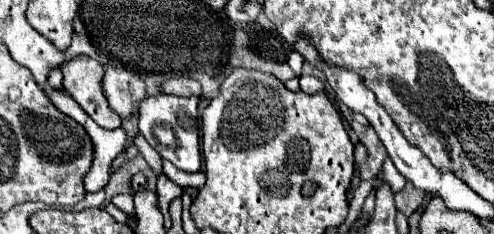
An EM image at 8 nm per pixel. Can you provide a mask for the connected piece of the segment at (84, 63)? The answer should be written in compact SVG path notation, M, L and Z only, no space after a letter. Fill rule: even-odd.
M79 56L61 64L63 88L75 98L75 102L105 130L121 126L121 118L107 106L101 92L103 66L89 58Z

